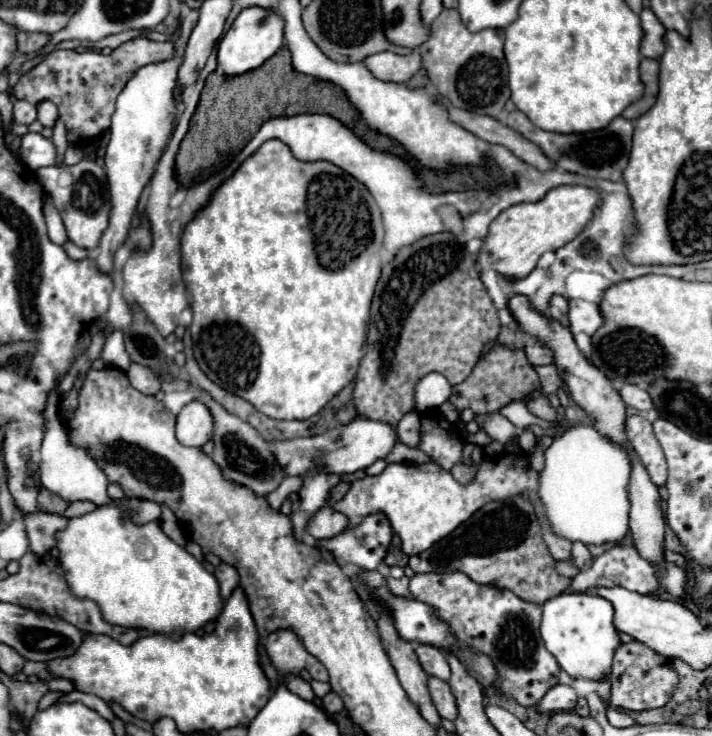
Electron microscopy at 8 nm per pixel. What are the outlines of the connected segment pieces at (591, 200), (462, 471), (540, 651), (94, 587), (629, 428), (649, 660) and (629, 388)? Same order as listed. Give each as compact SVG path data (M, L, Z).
M564 185L548 191L540 203L518 203L502 211L490 225L482 247L478 251L478 267L482 271L496 271L508 281L526 277L546 251L556 251L572 241L592 219L592 211L600 203L596 189L582 185Z
M456 463L456 465L452 467L452 471L450 471L450 473L454 475L454 479L456 479L456 481L460 481L460 483L470 483L470 481L472 481L474 471L476 471L476 467L474 467L474 465Z
M462 571L416 573L410 579L410 593L414 599L430 605L438 619L448 623L460 647L468 647L472 653L484 653L492 657L498 673L496 689L514 699L518 705L534 707L546 695L546 691L558 683L560 665L544 647L540 637L542 605L524 601L508 589L476 585Z
M112 499L112 503L100 505L100 507L96 507L94 511L90 511L90 513L86 513L86 515L68 519L68 525L66 525L62 531L56 533L56 549L60 551L60 553L58 553L58 561L60 561L62 569L64 569L66 583L68 583L68 587L70 587L72 595L76 595L78 599L90 599L90 601L94 601L94 603L100 607L104 621L108 621L108 623L112 623L112 625L134 627L134 629L148 629L148 631L162 633L162 635L168 635L168 637L172 635L172 639L180 639L186 631L192 633L192 631L200 629L200 627L206 625L208 621L216 619L218 613L222 611L224 601L220 599L220 587L218 587L218 583L216 583L216 577L214 577L212 573L208 573L208 571L200 565L200 561L194 559L182 545L174 543L174 541L160 529L160 523L158 523L158 521L150 521L150 523L146 523L146 525L136 525L136 523L132 523L130 515L124 511L122 499Z
M632 415L626 419L626 443L634 449L640 463L646 467L650 479L662 487L666 485L666 459L660 443L654 437L652 423L640 415Z
M636 641L628 645L620 645L620 649L614 655L612 675L608 679L612 681L612 705L626 711L664 707L664 703L668 703L678 683L678 677L670 667L670 659L658 655L644 643L636 643Z
M624 385L622 391L620 391L620 395L622 395L622 399L624 399L624 403L628 407L634 407L638 411L648 411L648 409L654 407L648 391L640 389L638 385Z

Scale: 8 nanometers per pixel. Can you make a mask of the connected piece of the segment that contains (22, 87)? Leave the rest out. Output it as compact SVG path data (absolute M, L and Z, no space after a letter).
M148 37L126 41L118 49L114 49L110 55L92 53L92 51L78 53L78 51L68 51L68 49L56 49L48 53L36 67L24 73L12 91L16 99L24 99L34 105L44 99L56 103L60 111L60 119L66 125L68 141L76 147L84 147L90 141L82 141L82 139L96 139L104 131L110 129L110 119L114 113L116 97L120 95L124 85L132 79L132 75L140 67L166 61L172 55L174 55L172 41L158 43Z

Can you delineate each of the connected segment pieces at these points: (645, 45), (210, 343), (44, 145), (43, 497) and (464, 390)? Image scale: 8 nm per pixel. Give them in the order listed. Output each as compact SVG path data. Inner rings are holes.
M644 9L640 13L640 21L642 21L642 29L644 29L644 39L642 39L642 55L644 57L652 57L658 59L664 53L664 25L656 19L656 15L652 13L652 9Z
M266 141L254 155L250 155L232 177L228 177L222 185L218 185L208 203L188 221L180 251L182 251L182 279L186 283L188 293L192 295L192 323L190 335L194 343L194 357L200 369L206 373L210 381L240 395L248 403L252 403L260 413L272 419L310 419L316 415L340 389L344 389L358 371L358 363L364 355L366 331L368 331L368 315L370 315L370 301L374 297L376 283L380 279L380 247L384 239L382 217L372 199L370 191L356 181L352 175L342 171L340 167L328 161L312 161L304 163L298 161L290 149L278 141Z
M26 133L20 141L18 155L32 171L36 171L56 161L56 147L52 145L50 139L42 137L40 133Z
M42 489L42 493L38 495L38 507L44 509L46 513L58 513L58 515L62 515L62 511L68 507L68 503L64 503L60 497L52 495L50 491Z
M494 345L486 355L482 355L472 369L472 373L458 385L454 385L450 403L458 413L464 409L472 409L476 415L500 411L504 405L516 399L528 397L532 391L540 389L540 379L534 367L528 363L524 349L510 349L506 345Z

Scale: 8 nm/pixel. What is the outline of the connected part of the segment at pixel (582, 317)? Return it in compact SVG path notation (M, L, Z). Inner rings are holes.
M570 299L570 311L568 311L568 319L570 319L570 331L572 333L586 333L586 335L594 335L604 319L600 313L600 307L596 303L588 303L582 299Z

